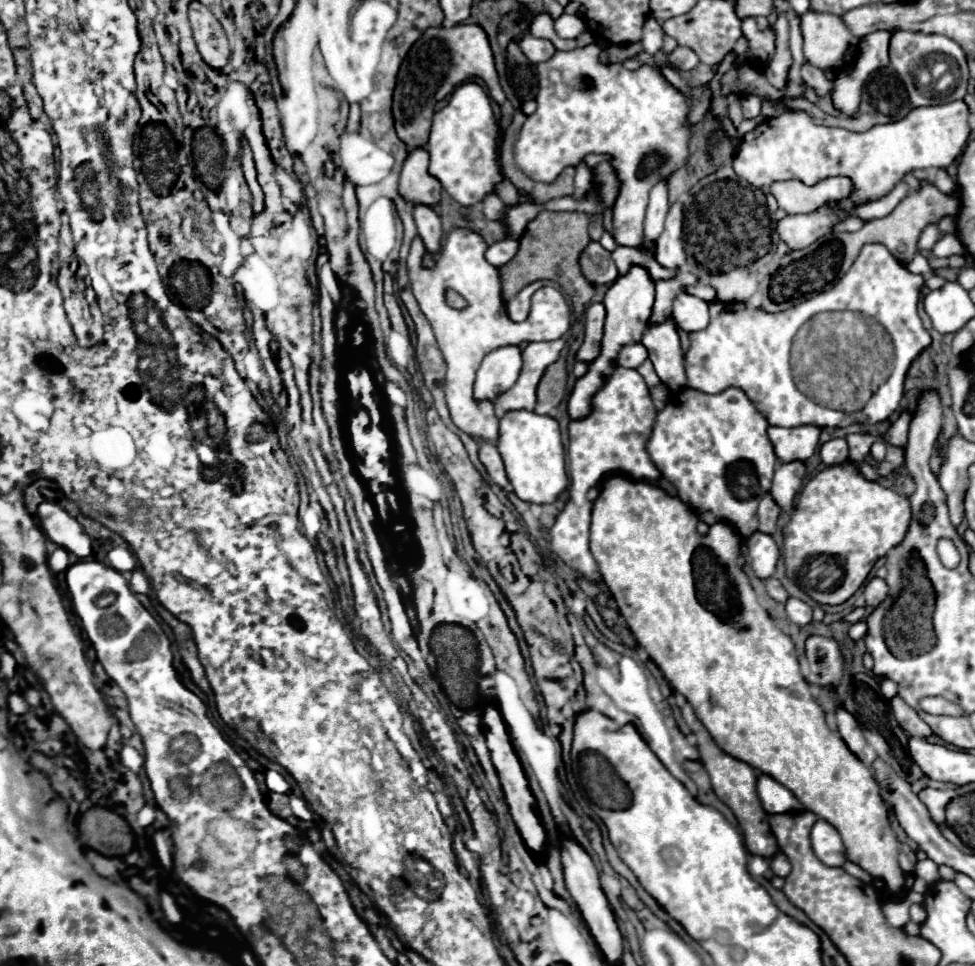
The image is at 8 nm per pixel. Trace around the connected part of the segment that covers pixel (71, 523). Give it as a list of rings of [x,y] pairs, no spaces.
[[[44,501],[38,505],[36,515],[38,515],[40,527],[44,529],[48,539],[52,539],[56,545],[64,547],[78,559],[84,559],[90,555],[92,551],[90,537],[80,527],[80,523],[74,517],[70,517],[60,505]]]

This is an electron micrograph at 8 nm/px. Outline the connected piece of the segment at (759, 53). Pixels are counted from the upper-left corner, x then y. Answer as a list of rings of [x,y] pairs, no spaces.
[[[754,17],[742,19],[742,31],[750,43],[750,53],[758,57],[758,61],[770,61],[774,55],[774,43],[772,43],[774,31],[759,31]]]

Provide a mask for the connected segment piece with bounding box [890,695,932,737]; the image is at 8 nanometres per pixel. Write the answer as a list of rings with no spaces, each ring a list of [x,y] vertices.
[[[898,695],[892,697],[890,705],[892,705],[892,711],[894,711],[896,721],[900,723],[900,727],[902,727],[906,733],[910,733],[912,737],[928,737],[928,735],[932,735],[932,729],[930,729],[930,727],[918,717],[918,713],[916,713],[910,705],[906,705]]]

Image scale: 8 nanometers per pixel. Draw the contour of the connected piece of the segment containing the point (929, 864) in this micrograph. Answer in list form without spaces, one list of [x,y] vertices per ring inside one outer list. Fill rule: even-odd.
[[[932,859],[918,861],[918,863],[916,863],[914,873],[916,873],[918,877],[922,877],[928,885],[932,885],[932,883],[936,883],[936,881],[940,879],[940,877],[938,877],[938,865],[936,865]]]

